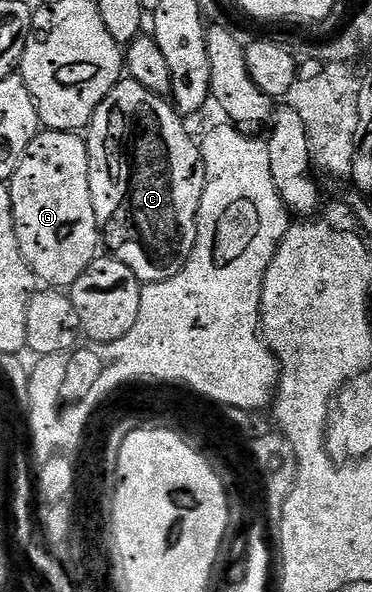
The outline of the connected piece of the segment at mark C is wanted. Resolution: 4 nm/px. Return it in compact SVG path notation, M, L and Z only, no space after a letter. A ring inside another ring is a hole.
M123 79L108 91L100 107L96 107L84 137L90 160L88 183L101 240L105 248L107 245L110 248L107 250L143 283L172 279L172 275L188 263L196 243L196 223L206 172L199 142L190 138L181 120L178 110L165 96L148 91L148 87L140 87L140 83Z

